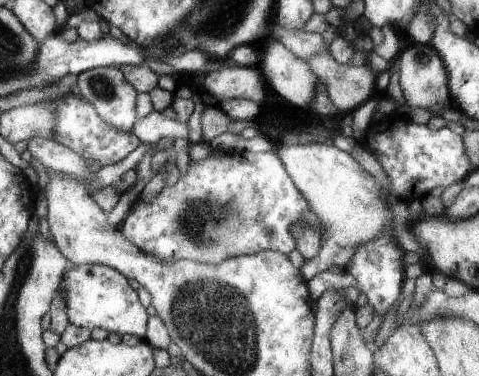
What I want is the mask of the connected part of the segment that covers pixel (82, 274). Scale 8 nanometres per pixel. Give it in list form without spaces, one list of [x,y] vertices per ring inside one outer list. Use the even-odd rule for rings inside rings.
[[[101,264],[72,265],[65,273],[60,287],[64,293],[67,319],[71,324],[91,331],[103,328],[116,335],[136,335],[140,341],[144,341],[148,313],[121,272]]]

